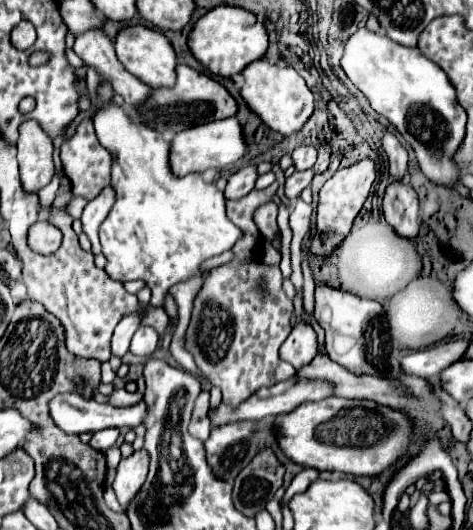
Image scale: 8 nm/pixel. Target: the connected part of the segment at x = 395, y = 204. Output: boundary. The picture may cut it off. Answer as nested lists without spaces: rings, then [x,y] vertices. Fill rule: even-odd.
[[[409,178],[391,180],[385,188],[383,216],[399,236],[417,238],[419,234],[419,198]]]

